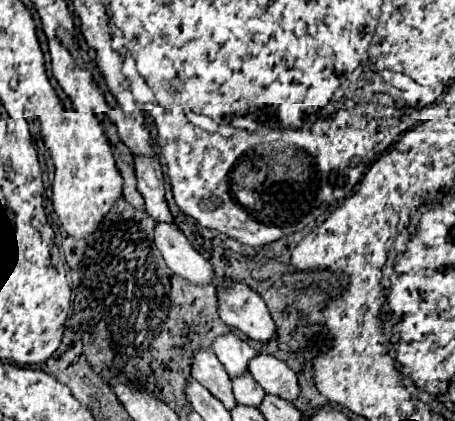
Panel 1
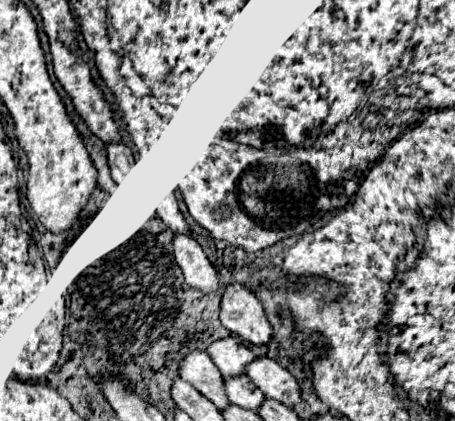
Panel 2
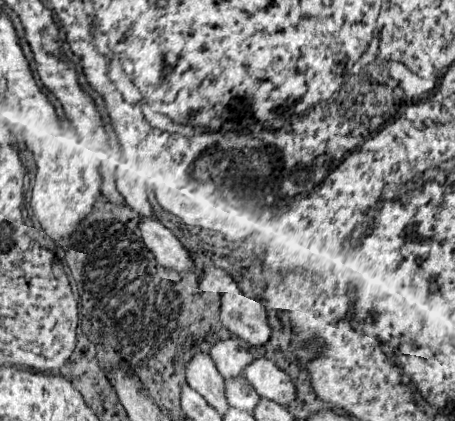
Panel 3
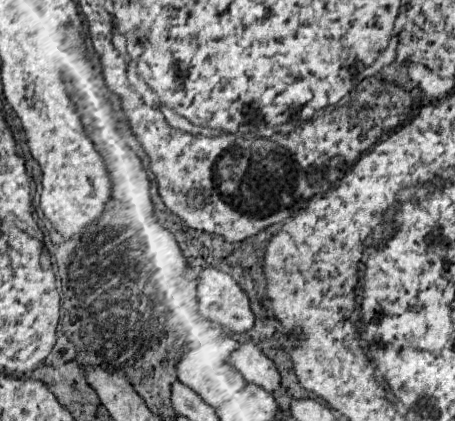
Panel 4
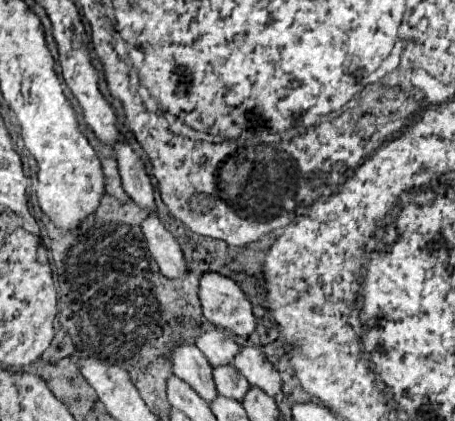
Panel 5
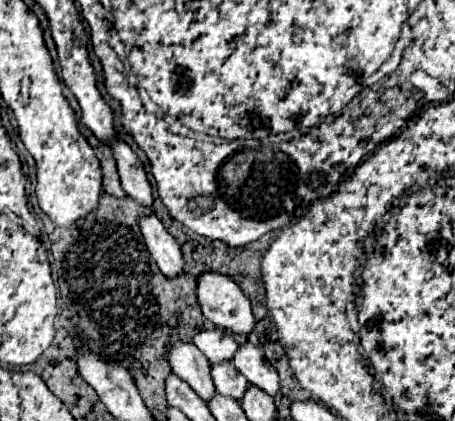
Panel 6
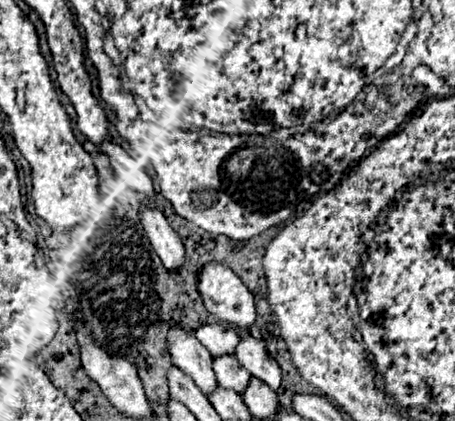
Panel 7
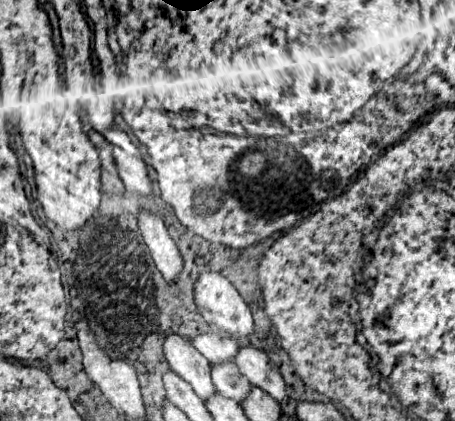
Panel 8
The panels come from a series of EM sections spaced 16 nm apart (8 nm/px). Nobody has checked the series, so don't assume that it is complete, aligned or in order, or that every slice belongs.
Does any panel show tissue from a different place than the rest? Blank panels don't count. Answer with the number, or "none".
none

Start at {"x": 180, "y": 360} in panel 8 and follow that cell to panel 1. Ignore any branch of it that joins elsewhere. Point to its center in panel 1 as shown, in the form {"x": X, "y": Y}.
{"x": 206, "y": 370}

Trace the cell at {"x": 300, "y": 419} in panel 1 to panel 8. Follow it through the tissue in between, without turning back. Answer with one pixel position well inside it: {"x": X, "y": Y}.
{"x": 262, "y": 411}

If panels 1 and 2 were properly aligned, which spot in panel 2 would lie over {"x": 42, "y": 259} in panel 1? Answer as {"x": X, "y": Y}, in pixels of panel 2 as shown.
{"x": 19, "y": 255}

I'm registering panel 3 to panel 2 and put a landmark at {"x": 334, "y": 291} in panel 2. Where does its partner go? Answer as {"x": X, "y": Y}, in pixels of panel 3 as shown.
{"x": 308, "y": 281}

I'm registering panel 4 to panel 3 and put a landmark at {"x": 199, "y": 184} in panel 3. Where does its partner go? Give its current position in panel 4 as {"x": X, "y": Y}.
{"x": 222, "y": 182}

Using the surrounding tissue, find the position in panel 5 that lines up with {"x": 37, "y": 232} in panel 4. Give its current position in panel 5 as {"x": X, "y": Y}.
{"x": 34, "y": 227}

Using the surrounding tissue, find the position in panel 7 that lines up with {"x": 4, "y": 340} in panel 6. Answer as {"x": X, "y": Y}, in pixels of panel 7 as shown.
{"x": 1, "y": 346}

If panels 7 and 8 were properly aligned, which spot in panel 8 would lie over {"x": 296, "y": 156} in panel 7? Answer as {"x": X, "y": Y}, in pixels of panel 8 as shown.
{"x": 309, "y": 162}

